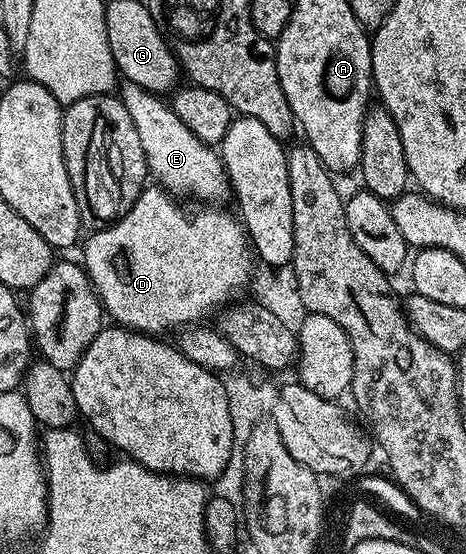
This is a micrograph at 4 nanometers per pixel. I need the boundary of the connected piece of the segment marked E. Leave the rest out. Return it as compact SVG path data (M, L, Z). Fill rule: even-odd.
M125 78L119 80L118 97L138 132L138 141L146 153L149 174L166 191L174 195L192 193L200 201L216 201L224 191L227 192L227 175L219 152L194 136L174 113L169 102Z

